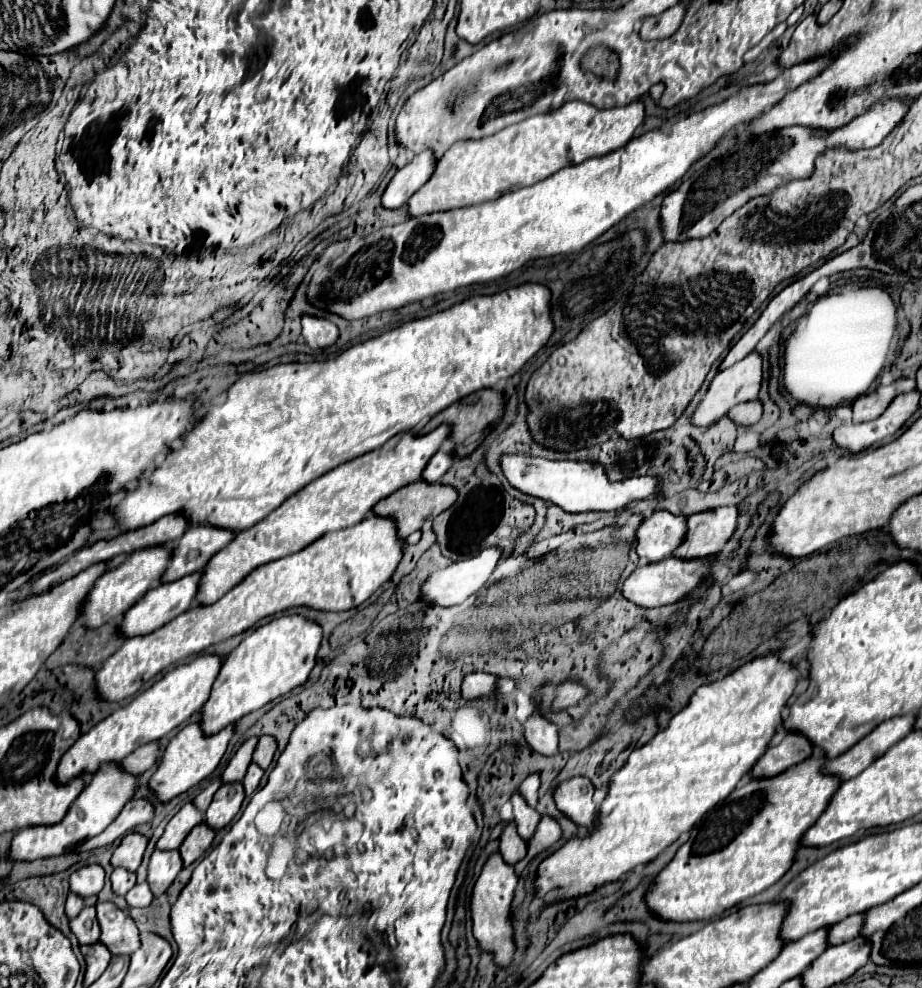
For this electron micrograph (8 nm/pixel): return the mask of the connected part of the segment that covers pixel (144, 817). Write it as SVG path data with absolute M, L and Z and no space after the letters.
M131 799L123 811L117 815L117 819L97 837L83 841L79 847L75 847L77 851L89 851L95 847L103 847L113 843L115 839L119 839L121 835L125 835L131 827L137 827L141 823L149 823L155 815L155 807L149 803L149 799Z

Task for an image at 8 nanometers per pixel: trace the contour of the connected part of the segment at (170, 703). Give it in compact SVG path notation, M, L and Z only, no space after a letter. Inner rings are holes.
M199 655L191 663L179 665L165 673L163 679L159 679L147 691L139 693L131 703L113 711L109 717L93 725L85 735L81 735L63 755L57 769L57 779L61 783L67 783L69 779L75 779L85 771L95 773L101 763L121 761L137 747L165 737L171 729L187 721L193 713L199 711L199 707L203 707L207 695L211 695L211 683L215 681L215 675L219 675L221 663L221 655Z

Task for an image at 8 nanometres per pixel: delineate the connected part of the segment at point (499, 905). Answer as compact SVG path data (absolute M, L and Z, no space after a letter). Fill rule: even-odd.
M495 853L483 867L475 887L473 887L473 897L471 897L471 913L473 913L473 935L479 941L481 949L491 953L495 963L499 967L505 967L513 961L513 955L517 951L515 945L515 931L513 931L513 919L511 919L511 903L513 903L513 893L517 889L519 877L515 875L513 867L503 861L499 853ZM491 943L497 945L495 951L491 951Z

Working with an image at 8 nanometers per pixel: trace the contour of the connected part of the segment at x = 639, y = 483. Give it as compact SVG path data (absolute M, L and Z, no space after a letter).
M503 455L501 467L513 487L517 487L519 491L529 493L533 497L561 505L569 513L619 511L633 499L645 499L645 497L657 493L657 485L659 485L659 481L649 475L611 481L601 463L571 461L571 459L551 461L545 457L531 457L531 455Z

